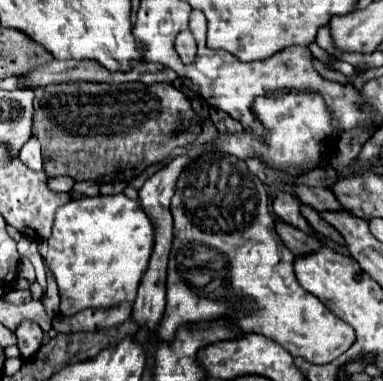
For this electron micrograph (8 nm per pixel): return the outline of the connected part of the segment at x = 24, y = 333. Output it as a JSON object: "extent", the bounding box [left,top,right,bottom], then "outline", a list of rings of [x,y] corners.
{"extent":[16,322,44,358],"outline":[[[24,322],[16,328],[16,336],[18,336],[18,348],[20,348],[20,354],[24,358],[30,358],[34,356],[40,346],[42,346],[42,340],[44,340],[44,332],[38,324],[34,322]]]}

